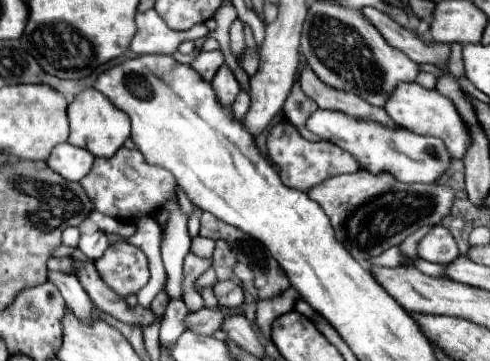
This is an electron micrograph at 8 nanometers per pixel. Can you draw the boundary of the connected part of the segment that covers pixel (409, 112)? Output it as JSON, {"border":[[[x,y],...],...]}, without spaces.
{"border":[[[401,81],[401,85],[397,85],[397,89],[393,89],[393,93],[389,95],[389,101],[385,103],[385,111],[397,125],[401,125],[413,133],[443,139],[451,157],[455,157],[455,159],[461,159],[465,149],[469,147],[469,131],[467,131],[463,119],[459,117],[451,99],[437,93],[437,89],[425,89],[425,87],[417,85],[415,81],[413,83]]]}

